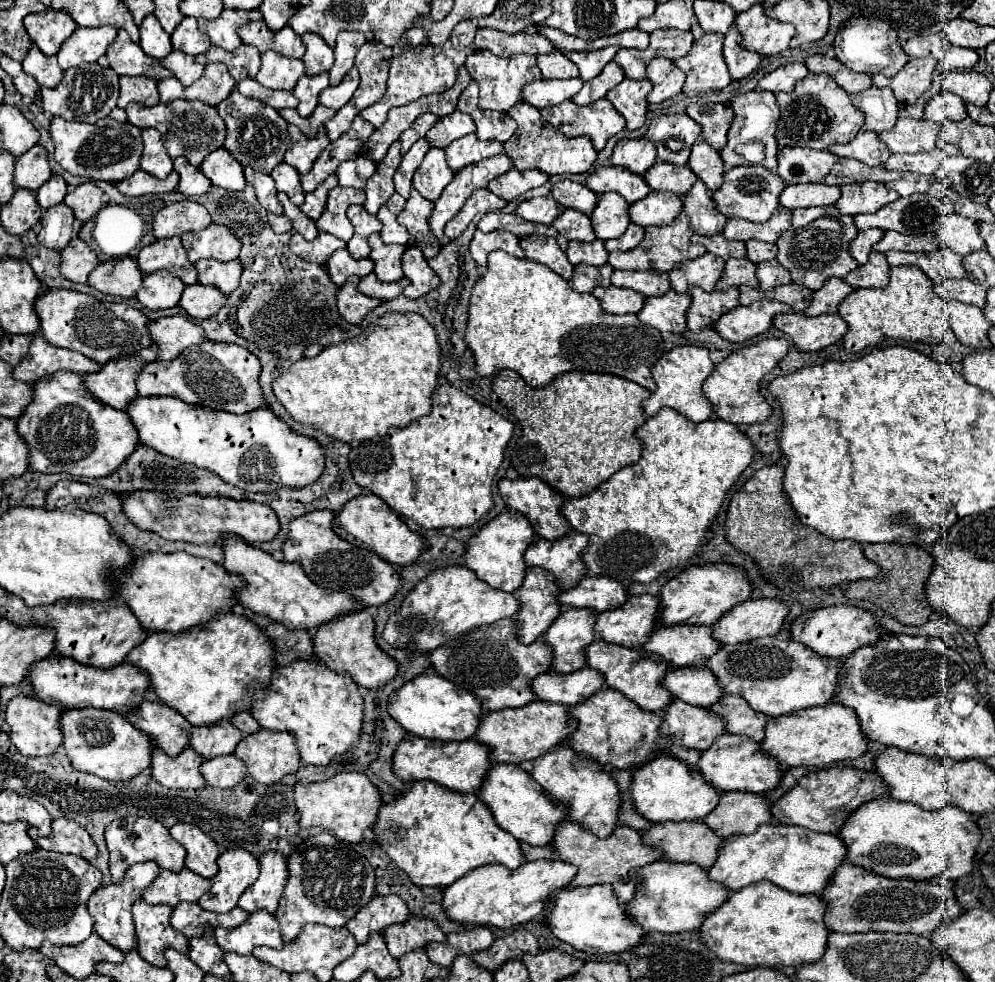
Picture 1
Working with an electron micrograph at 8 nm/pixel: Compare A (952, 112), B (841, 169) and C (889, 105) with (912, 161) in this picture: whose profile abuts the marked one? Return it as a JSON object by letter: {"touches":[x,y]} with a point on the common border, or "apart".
{"A":"apart","B":{"touches":[892,170]},"C":"apart"}

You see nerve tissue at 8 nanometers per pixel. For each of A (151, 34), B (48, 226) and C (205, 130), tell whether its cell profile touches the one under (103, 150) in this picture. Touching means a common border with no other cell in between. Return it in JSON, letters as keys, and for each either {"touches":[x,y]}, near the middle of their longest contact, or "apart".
{"A":"apart","B":"apart","C":{"touches":[134,125]}}

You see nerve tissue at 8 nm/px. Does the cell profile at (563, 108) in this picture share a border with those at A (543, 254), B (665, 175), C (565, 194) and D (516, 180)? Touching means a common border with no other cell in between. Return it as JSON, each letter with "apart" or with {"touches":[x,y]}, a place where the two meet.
{"A":"apart","B":"apart","C":"apart","D":"apart"}

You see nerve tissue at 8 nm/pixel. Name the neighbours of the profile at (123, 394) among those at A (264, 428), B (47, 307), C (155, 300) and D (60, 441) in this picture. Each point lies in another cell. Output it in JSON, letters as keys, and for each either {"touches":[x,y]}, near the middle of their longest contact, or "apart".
{"A":{"touches":[130,401]},"B":{"touches":[120,356]},"C":"apart","D":{"touches":[98,398]}}

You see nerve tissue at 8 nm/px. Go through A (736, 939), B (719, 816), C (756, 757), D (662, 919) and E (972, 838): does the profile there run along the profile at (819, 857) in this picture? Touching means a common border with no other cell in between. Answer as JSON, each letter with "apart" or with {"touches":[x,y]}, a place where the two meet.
{"A":{"touches":[776,886]},"B":{"touches":[749,832]},"C":"apart","D":{"touches":[717,882]},"E":{"touches":[842,844]}}

